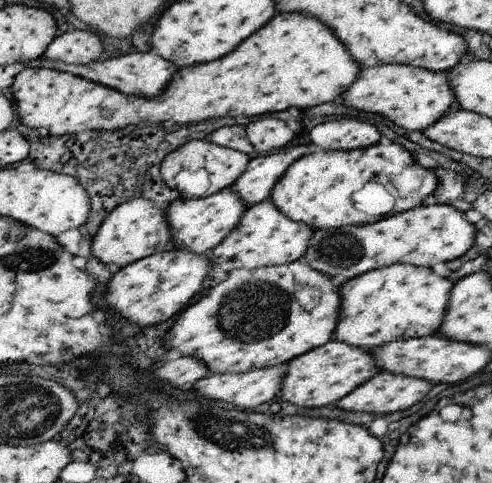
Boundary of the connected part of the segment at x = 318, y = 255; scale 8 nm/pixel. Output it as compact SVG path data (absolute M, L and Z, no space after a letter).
M420 205L416 208L384 217L376 224L337 229L315 229L306 254L300 258L310 268L335 281L347 281L368 270L390 266L396 262L430 266L450 262L466 254L474 244L476 227L464 218L464 213L450 205Z

